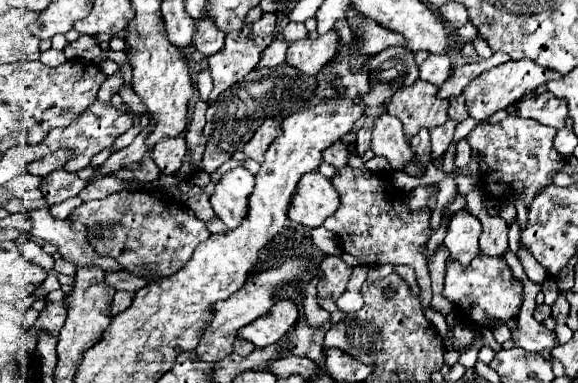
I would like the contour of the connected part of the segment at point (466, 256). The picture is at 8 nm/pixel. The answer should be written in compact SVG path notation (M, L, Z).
M465 210L455 212L451 216L449 232L445 236L445 246L451 252L451 260L461 262L463 266L471 264L471 260L479 254L479 236L481 222Z

